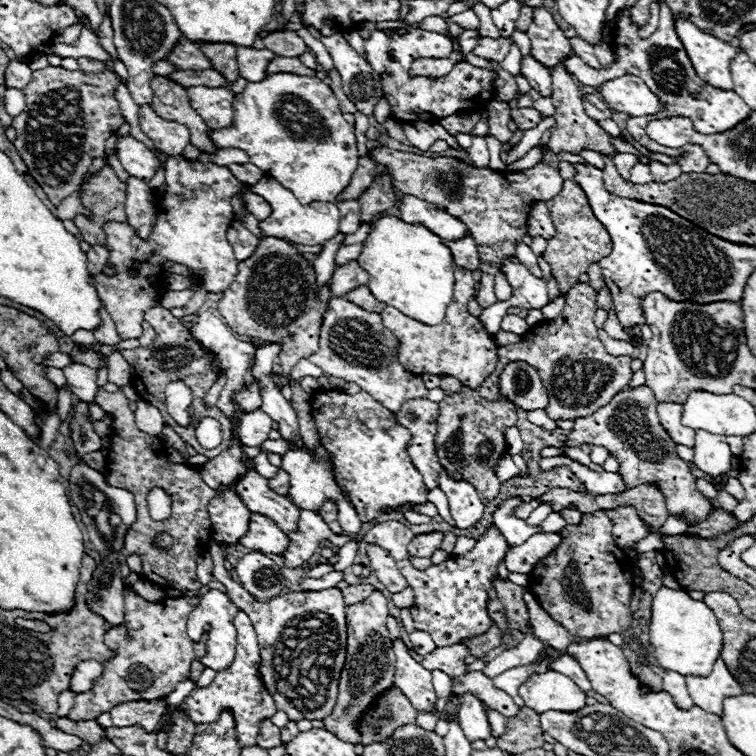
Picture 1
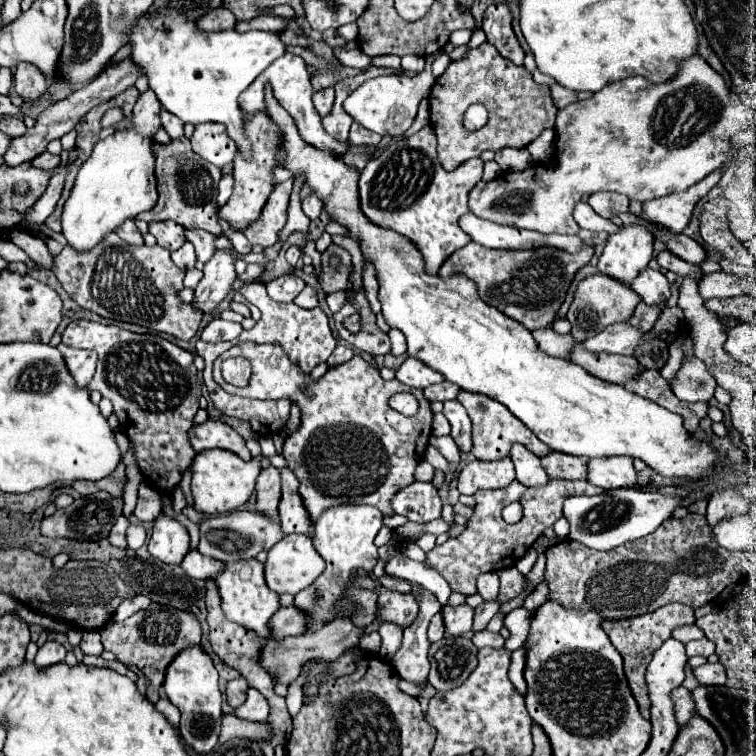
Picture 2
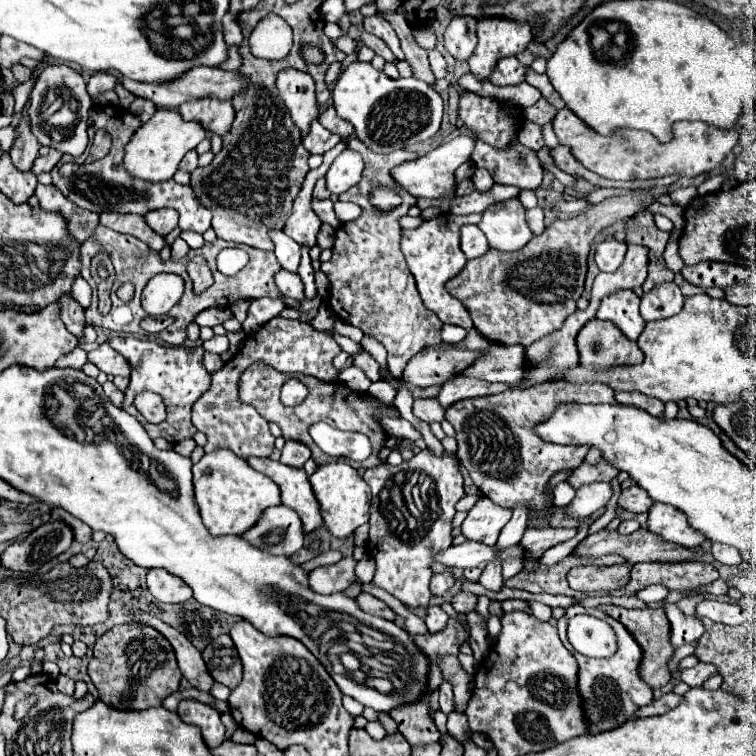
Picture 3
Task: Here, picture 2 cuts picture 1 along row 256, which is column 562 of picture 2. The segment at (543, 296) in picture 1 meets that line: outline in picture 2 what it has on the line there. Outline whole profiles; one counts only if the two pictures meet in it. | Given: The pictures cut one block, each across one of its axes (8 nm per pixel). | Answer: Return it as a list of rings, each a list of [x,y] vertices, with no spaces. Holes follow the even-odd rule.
[[[610,490],[600,496],[570,496],[564,502],[562,516],[570,524],[568,540],[576,540],[594,550],[610,550],[624,542],[640,540],[654,532],[672,512],[680,506],[680,498],[672,498],[660,492],[640,490]]]

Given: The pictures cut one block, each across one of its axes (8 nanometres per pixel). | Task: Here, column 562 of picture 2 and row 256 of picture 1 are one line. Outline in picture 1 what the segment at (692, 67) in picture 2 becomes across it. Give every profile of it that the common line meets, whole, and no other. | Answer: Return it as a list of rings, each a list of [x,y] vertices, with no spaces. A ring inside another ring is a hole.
[[[170,156],[166,160],[164,174],[168,188],[160,200],[160,224],[152,226],[148,239],[141,239],[127,222],[110,221],[103,226],[107,235],[108,264],[116,268],[116,276],[98,274],[94,276],[94,284],[106,312],[114,320],[116,330],[124,340],[138,338],[142,334],[140,324],[144,322],[144,312],[158,304],[158,286],[162,280],[164,262],[178,262],[192,270],[202,270],[204,288],[220,294],[228,290],[238,274],[238,260],[234,258],[232,246],[226,240],[226,230],[234,218],[230,198],[238,194],[244,184],[236,180],[226,166],[218,166],[214,162],[192,162],[184,156]],[[128,264],[132,264],[132,270],[136,270],[138,276],[130,274]]]

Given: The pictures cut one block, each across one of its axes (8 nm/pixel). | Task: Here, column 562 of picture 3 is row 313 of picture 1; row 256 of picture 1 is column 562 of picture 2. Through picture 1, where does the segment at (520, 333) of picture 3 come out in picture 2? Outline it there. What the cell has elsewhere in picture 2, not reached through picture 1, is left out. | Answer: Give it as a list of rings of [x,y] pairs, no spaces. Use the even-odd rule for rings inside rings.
[[[470,242],[444,262],[438,275],[447,278],[454,273],[464,274],[478,286],[478,296],[486,304],[524,324],[528,330],[536,330],[552,324],[566,298],[570,282],[576,272],[590,262],[592,254],[594,246],[590,244],[582,244],[580,250],[572,254],[552,246],[532,250],[490,250]]]

